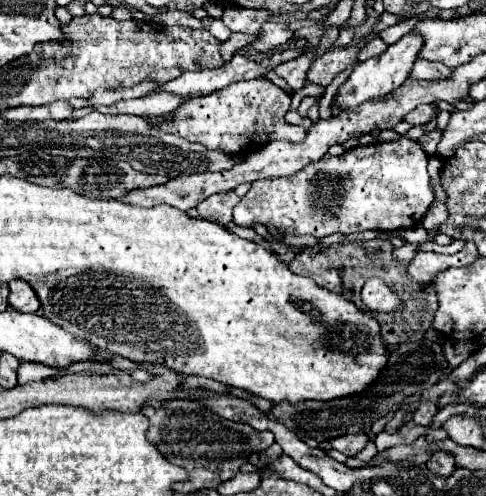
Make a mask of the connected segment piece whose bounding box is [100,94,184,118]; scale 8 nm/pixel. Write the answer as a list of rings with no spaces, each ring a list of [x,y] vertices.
[[[152,94],[146,98],[136,98],[136,100],[122,100],[112,106],[104,106],[102,114],[118,115],[118,114],[140,114],[144,118],[158,118],[162,114],[172,112],[172,108],[184,102],[178,96],[172,94]]]

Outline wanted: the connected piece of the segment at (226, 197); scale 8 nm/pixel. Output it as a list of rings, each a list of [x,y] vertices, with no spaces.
[[[222,192],[222,194],[214,194],[208,196],[206,200],[200,202],[200,206],[196,206],[198,216],[200,218],[208,218],[208,220],[216,220],[222,226],[228,226],[232,222],[232,208],[240,202],[240,198],[236,196],[236,192]]]

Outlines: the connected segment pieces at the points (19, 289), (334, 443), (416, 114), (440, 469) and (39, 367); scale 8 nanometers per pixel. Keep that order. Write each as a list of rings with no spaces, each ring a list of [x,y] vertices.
[[[14,280],[14,282],[8,284],[8,288],[10,288],[8,302],[14,310],[18,310],[18,312],[38,312],[38,308],[40,308],[38,296],[28,284],[24,284],[22,280]]]
[[[348,434],[348,436],[332,438],[332,440],[328,440],[328,442],[330,442],[330,446],[332,446],[334,450],[340,450],[340,452],[346,454],[346,456],[354,456],[356,452],[360,452],[360,450],[366,446],[368,436],[364,436],[364,434]]]
[[[420,104],[416,106],[412,112],[408,112],[408,116],[404,118],[408,124],[426,124],[436,116],[436,106],[434,104]]]
[[[436,450],[430,460],[426,462],[426,466],[434,472],[434,474],[440,474],[440,476],[450,476],[456,468],[454,464],[454,456],[450,452],[444,452],[444,450]]]
[[[20,364],[18,368],[18,382],[26,384],[32,380],[44,380],[58,372],[58,368],[48,368],[44,364]]]

